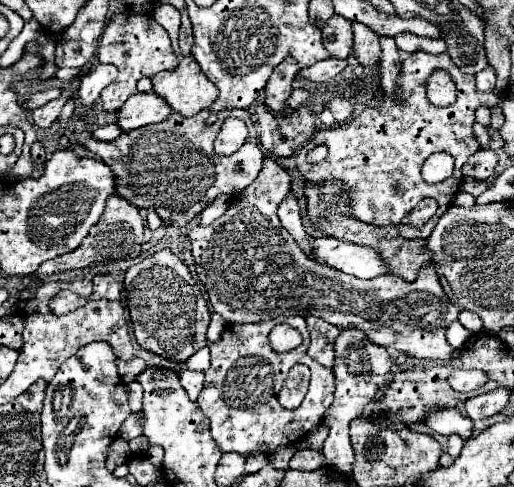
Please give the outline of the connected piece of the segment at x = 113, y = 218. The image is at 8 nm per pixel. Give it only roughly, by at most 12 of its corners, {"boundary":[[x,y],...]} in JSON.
{"boundary":[[110,195],[82,245],[60,271],[142,253],[144,219]]}

